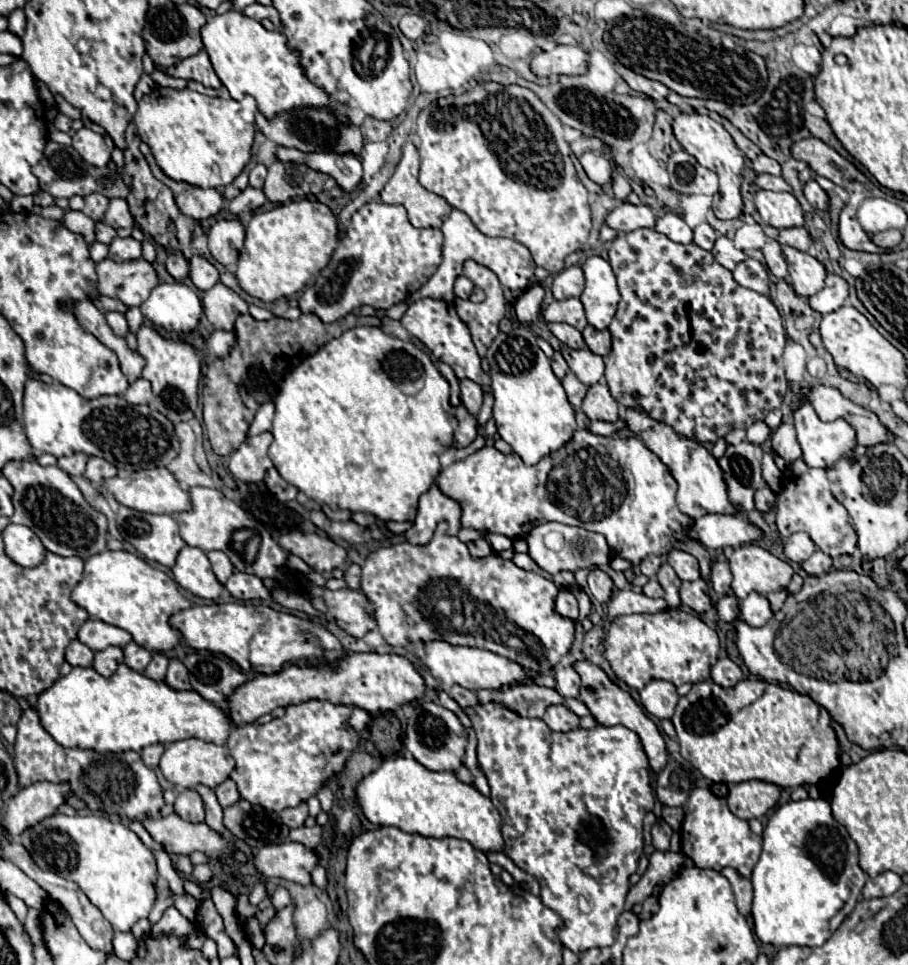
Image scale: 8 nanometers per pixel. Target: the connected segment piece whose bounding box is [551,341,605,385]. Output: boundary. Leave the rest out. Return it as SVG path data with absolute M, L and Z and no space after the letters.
M557 341L557 345L551 345L555 351L559 351L565 361L569 363L569 369L577 375L577 379L585 385L593 385L604 380L605 365L603 365L603 357L595 355L593 351L585 349L571 349L567 345L563 345L561 341Z

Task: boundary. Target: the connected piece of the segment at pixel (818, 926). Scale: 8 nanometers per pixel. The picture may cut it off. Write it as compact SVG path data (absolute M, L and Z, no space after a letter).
M803 799L781 805L767 821L767 827L763 831L763 851L751 875L755 889L755 935L763 943L771 943L775 947L823 945L855 909L865 887L867 873L859 867L857 855L859 851L855 841L849 837L847 829L833 819L831 803L827 799Z

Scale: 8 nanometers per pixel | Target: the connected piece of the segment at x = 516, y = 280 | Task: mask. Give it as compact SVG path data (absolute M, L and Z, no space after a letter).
M459 209L451 211L447 221L441 225L441 231L443 231L443 237L445 237L445 241L443 241L443 263L437 269L437 273L413 297L409 297L407 303L415 303L423 297L453 303L455 301L455 291L453 291L455 279L463 275L463 265L469 259L487 267L487 269L491 269L499 277L499 283L507 289L525 291L533 283L533 279L535 279L535 261L531 257L531 251L525 245L521 245L519 241L505 239L505 237L487 237L487 235L483 235L473 225L473 221Z

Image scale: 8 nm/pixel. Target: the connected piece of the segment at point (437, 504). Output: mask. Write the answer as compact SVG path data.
M431 485L431 491L419 497L419 511L413 527L405 533L407 541L413 545L425 545L431 541L433 531L439 521L449 523L449 535L457 535L461 529L461 505L447 497L439 485Z

